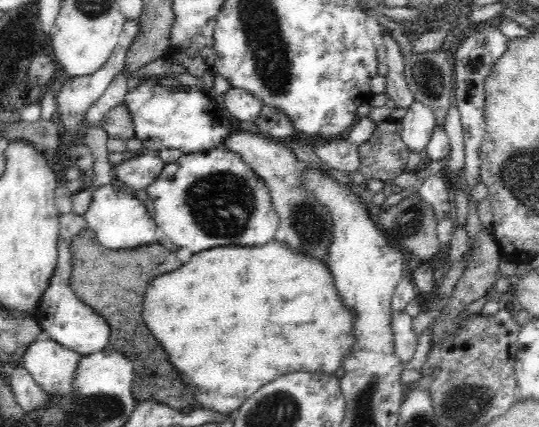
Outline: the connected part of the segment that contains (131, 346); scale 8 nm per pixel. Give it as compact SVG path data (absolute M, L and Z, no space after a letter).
M87 229L73 238L71 242L72 252L72 289L81 301L94 308L111 330L111 339L107 344L107 350L117 352L129 358L134 366L133 397L136 401L155 400L161 404L167 404L177 411L184 408L194 408L194 395L186 387L179 372L169 364L165 350L157 340L151 336L149 328L141 320L141 292L145 292L145 286L163 272L173 272L173 268L179 268L187 258L177 258L175 252L169 251L161 243L153 243L131 249L103 248L96 238L96 234Z

